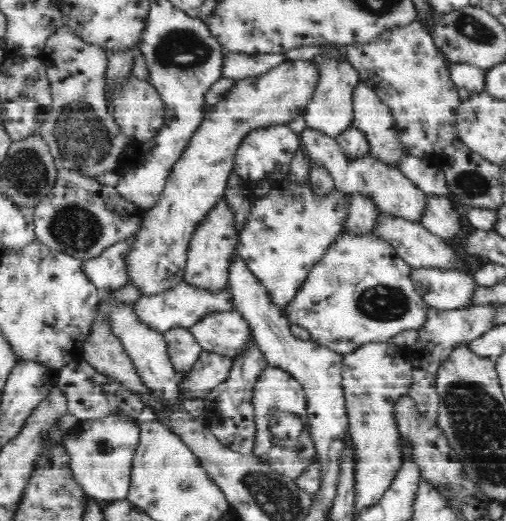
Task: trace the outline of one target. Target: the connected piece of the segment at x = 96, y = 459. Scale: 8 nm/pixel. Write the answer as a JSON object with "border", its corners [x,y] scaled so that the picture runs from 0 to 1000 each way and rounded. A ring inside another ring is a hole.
{"border":[[[215,795],[192,806],[158,810],[128,831],[126,850],[142,921],[166,940],[178,960],[229,964],[251,956],[257,910],[271,854],[277,846],[273,808],[245,795]]]}

